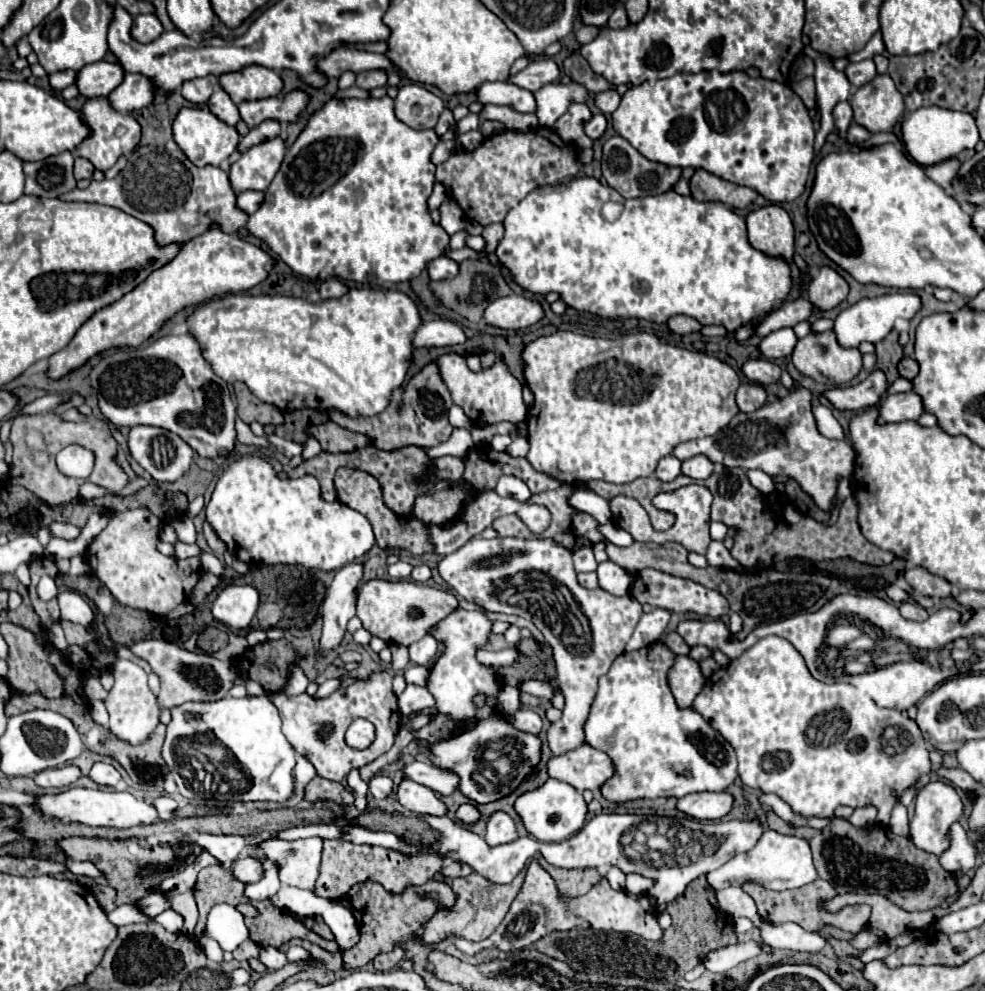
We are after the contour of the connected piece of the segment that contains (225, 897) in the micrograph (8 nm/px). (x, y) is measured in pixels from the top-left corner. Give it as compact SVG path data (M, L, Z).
M211 866L209 870L199 872L195 884L195 900L199 906L199 922L195 934L199 940L205 938L205 916L219 902L249 902L243 894L245 884L233 876L233 870L227 866Z

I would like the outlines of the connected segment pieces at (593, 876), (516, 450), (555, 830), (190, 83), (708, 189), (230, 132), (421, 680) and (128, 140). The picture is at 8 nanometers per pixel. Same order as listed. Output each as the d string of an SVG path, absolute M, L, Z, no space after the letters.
M541 856L537 858L547 872L551 872L559 894L565 896L565 900L573 900L581 894L587 894L593 884L597 884L597 872L595 870L563 870L563 868L553 868L551 864L547 864Z
M525 436L513 438L513 442L511 442L511 446L507 448L507 452L509 452L511 456L527 456L527 452L529 452L529 442L527 442L527 438L525 438Z
M549 778L543 786L523 792L515 800L515 812L519 814L521 822L525 824L527 832L543 842L561 842L569 836L573 836L585 822L587 816L587 804L583 796L567 782Z
M195 78L195 80L187 80L181 88L181 94L185 100L193 102L193 104L205 104L209 100L213 92L213 86L209 82L209 78Z
M695 170L689 186L695 200L719 200L731 208L747 208L757 198L753 188L731 184L707 170Z
M181 108L173 122L173 138L193 164L219 166L223 160L227 160L235 152L239 142L239 132L235 130L235 126L225 124L207 108Z
M409 666L405 670L405 680L407 684L419 684L419 686L427 686L427 678L429 678L429 670L425 666Z
M93 98L93 100L87 100L83 110L81 110L81 116L85 120L85 124L91 128L91 136L79 144L75 148L75 156L81 156L81 158L87 158L97 170L105 172L109 170L119 156L123 154L129 154L137 144L139 144L139 136L141 136L141 128L139 124L135 122L133 116L129 114L119 114L117 110L113 110L109 104L107 104L107 98Z

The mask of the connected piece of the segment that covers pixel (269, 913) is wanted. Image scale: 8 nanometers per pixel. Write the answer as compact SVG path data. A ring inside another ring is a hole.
M263 900L263 902L253 902L253 906L259 910L257 922L267 922L271 930L271 934L265 934L265 930L259 930L257 934L257 944L259 946L281 946L287 944L291 938L303 938L309 942L315 942L317 946L325 948L327 952L337 952L339 946L335 940L325 940L319 934L315 934L313 930L305 928L297 918L293 918L287 910L277 908L271 900Z

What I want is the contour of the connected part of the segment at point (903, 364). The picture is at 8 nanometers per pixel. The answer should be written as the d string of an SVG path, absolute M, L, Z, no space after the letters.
M903 358L903 360L899 362L897 370L899 370L899 374L901 374L903 378L907 378L907 380L913 380L913 376L917 376L917 372L919 372L917 362L915 362L913 358Z

